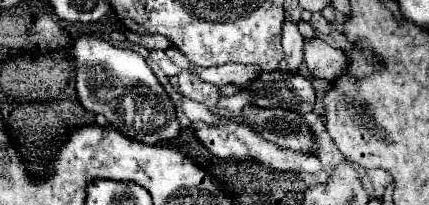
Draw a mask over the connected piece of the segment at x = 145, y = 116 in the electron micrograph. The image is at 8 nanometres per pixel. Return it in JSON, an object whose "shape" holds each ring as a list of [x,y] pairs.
{"shape":[[[97,36],[77,38],[69,54],[73,54],[71,60],[75,62],[75,90],[85,110],[103,114],[115,130],[135,142],[157,144],[179,134],[175,106],[141,54],[115,48]]]}

